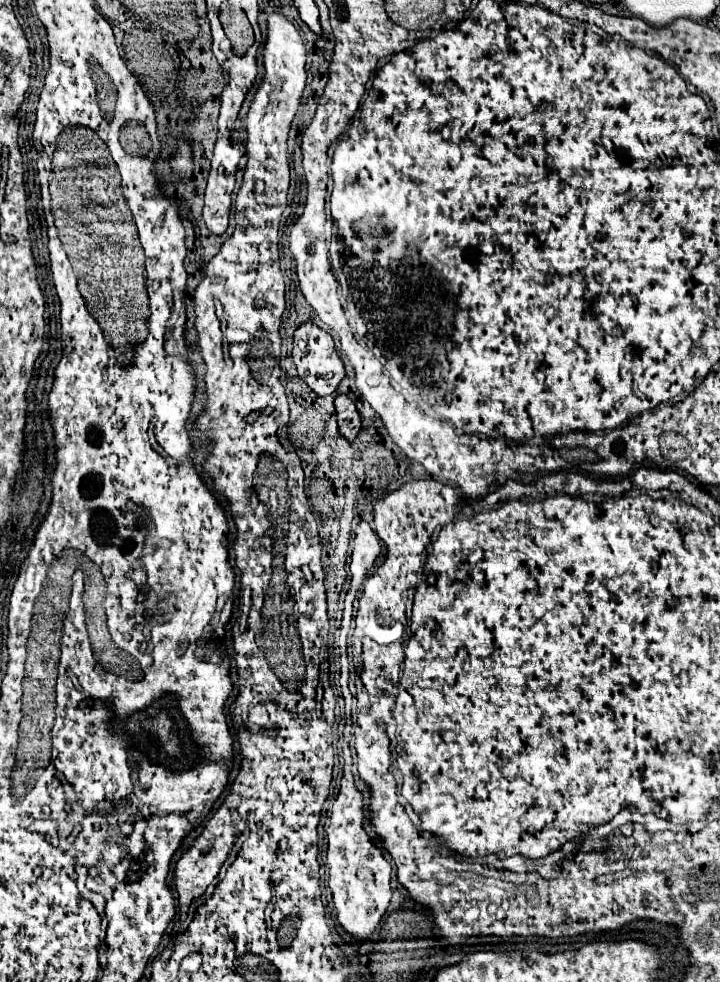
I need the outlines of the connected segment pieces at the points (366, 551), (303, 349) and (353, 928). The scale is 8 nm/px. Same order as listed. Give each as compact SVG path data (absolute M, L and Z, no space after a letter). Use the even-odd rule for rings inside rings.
M362 520L356 528L356 554L350 556L350 574L352 574L352 588L348 594L348 608L362 586L362 582L368 578L368 570L374 570L376 560L382 552L382 542L378 534L370 528L366 520Z
M306 322L302 326L298 326L298 330L294 332L294 350L292 350L292 358L298 370L298 376L318 394L318 396L328 396L332 394L340 380L344 378L344 364L336 354L334 348L334 340L328 332L324 332L322 328L314 326L312 322Z
M344 768L340 792L332 804L330 824L326 828L328 834L328 852L326 862L330 866L328 886L332 890L334 908L338 912L338 922L342 928L352 934L356 940L370 940L372 932L380 924L384 912L390 904L390 872L392 866L384 858L382 850L372 842L368 832L364 830L364 796L354 784L354 776L350 768Z

